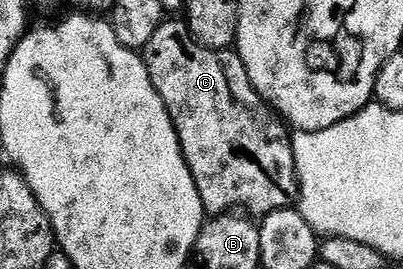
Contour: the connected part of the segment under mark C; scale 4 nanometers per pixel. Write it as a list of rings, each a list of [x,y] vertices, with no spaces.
[[[166,20],[160,28],[156,28],[156,36],[148,40],[144,61],[156,92],[160,92],[160,100],[164,100],[178,129],[182,155],[192,172],[192,180],[200,192],[202,209],[207,215],[226,216],[231,212],[245,212],[250,216],[265,216],[273,210],[291,209],[299,201],[298,168],[291,135],[286,135],[287,123],[254,91],[242,57],[237,52],[233,49],[209,50],[194,40],[185,21]]]

